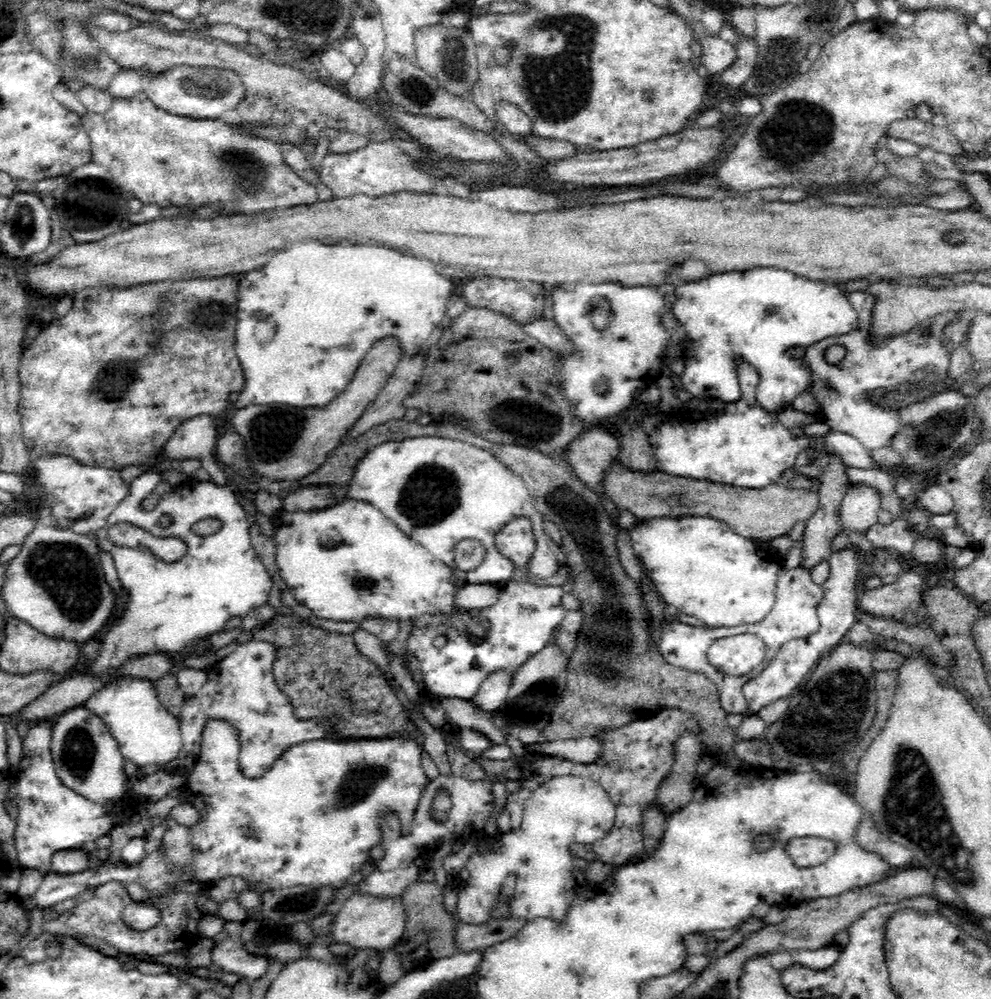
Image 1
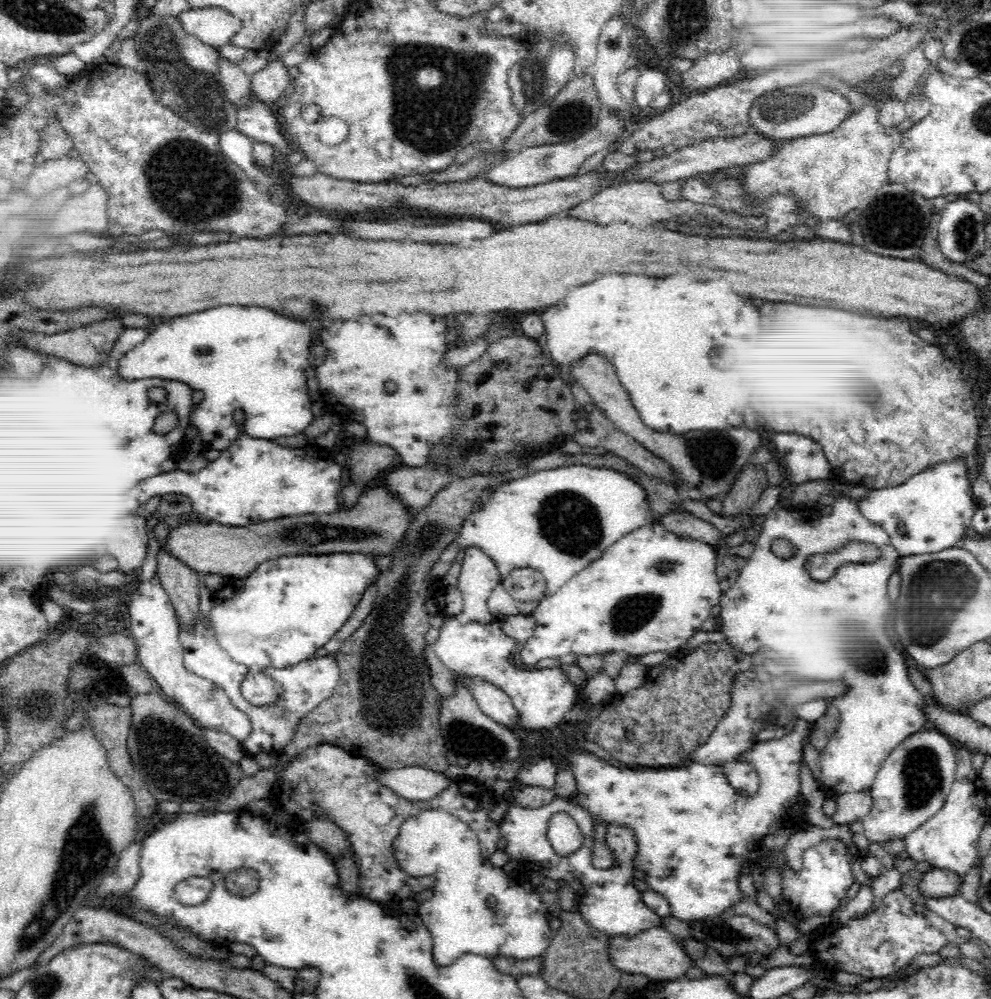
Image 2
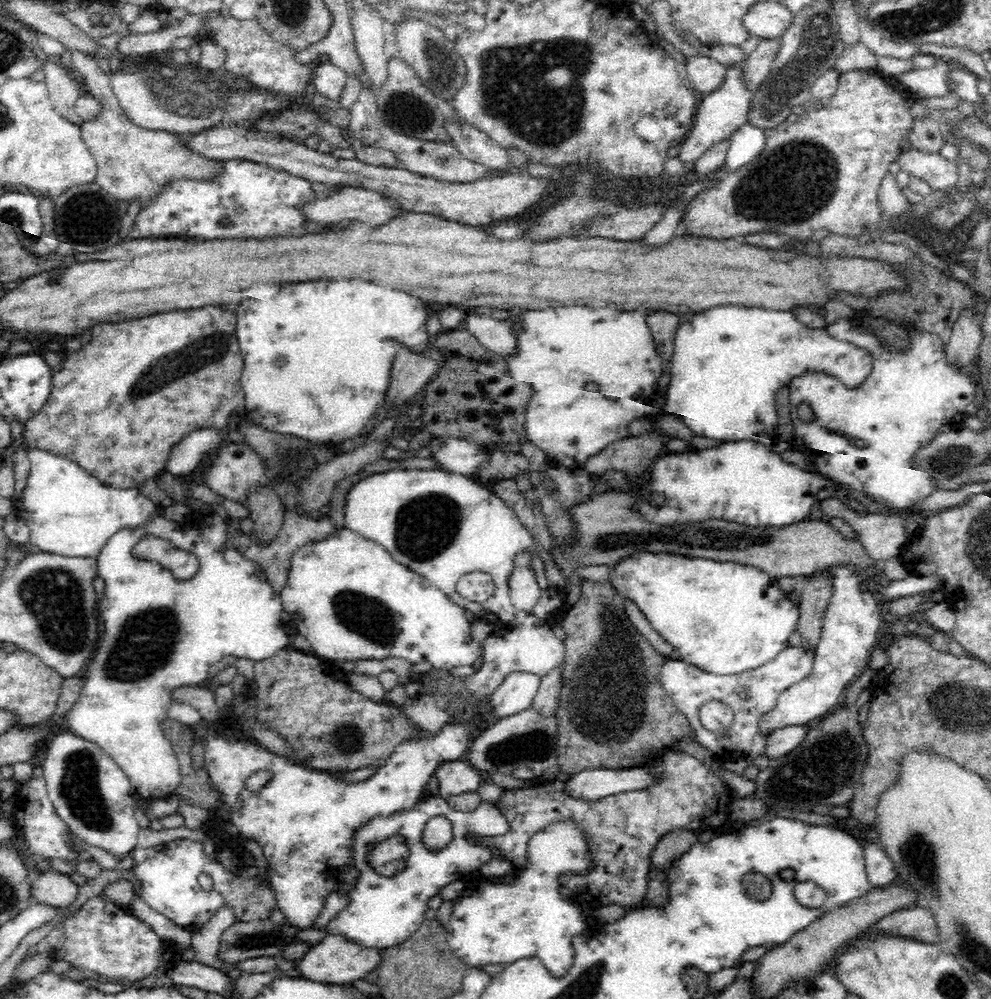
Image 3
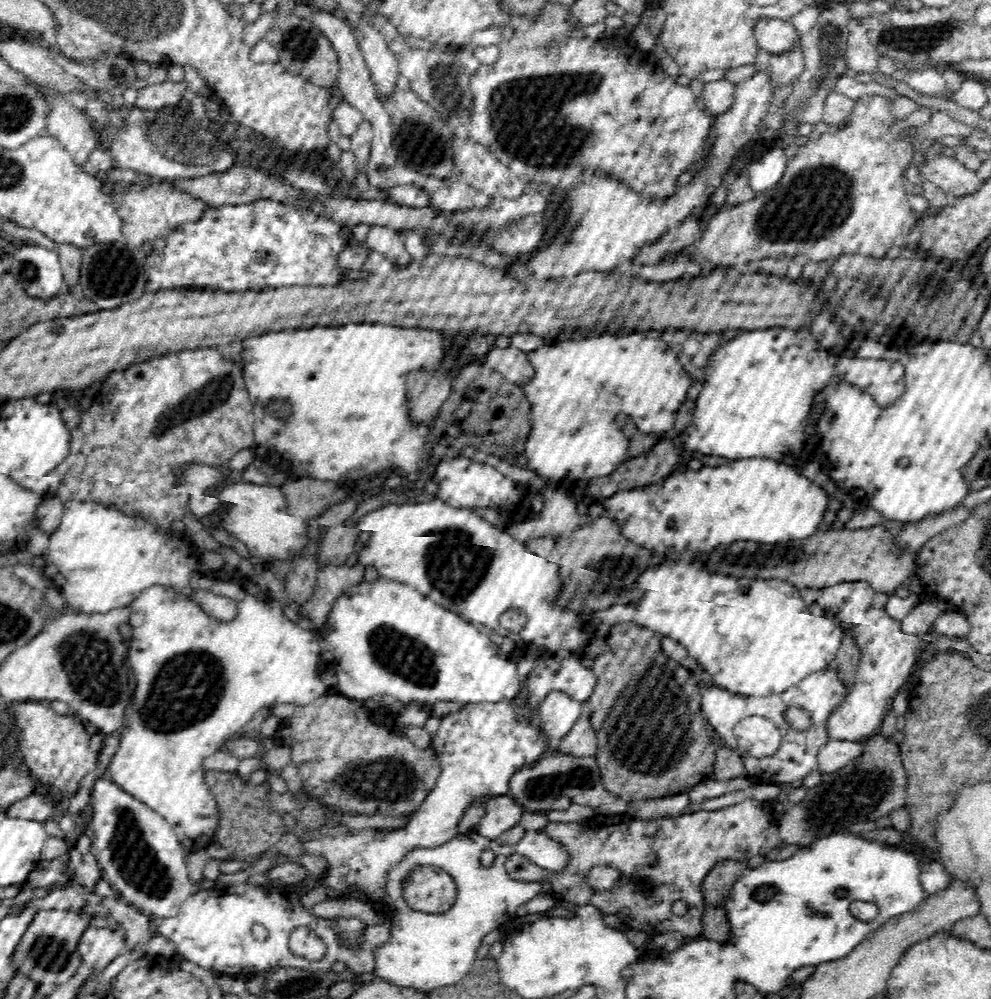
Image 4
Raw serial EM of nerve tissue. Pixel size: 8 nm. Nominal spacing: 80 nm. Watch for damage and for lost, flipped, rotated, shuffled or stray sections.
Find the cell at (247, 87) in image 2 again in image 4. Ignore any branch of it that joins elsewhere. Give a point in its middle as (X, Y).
(785, 67)

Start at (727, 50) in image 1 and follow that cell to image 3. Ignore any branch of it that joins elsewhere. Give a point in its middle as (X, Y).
(706, 74)

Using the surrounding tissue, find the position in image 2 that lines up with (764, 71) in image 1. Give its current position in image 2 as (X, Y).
(218, 110)

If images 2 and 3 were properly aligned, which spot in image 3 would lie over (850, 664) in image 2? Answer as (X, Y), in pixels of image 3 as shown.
(150, 667)

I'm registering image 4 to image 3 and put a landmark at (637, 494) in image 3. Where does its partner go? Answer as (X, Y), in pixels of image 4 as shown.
(652, 516)

